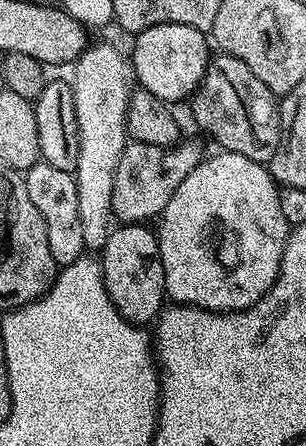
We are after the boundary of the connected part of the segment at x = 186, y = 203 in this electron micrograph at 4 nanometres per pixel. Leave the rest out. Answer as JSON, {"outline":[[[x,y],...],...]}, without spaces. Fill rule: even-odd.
{"outline":[[[221,150],[216,153],[212,157],[203,158],[196,169],[186,176],[159,216],[158,225],[160,227],[157,227],[156,234],[160,245],[161,264],[164,265],[165,289],[167,298],[179,306],[204,308],[206,311],[243,311],[243,309],[250,308],[252,304],[255,304],[275,283],[275,279],[279,275],[280,261],[283,260],[283,251],[286,248],[290,224],[284,217],[284,213],[281,212],[279,184],[275,183],[265,164],[252,161],[251,158],[244,157],[243,154],[231,151]]]}

